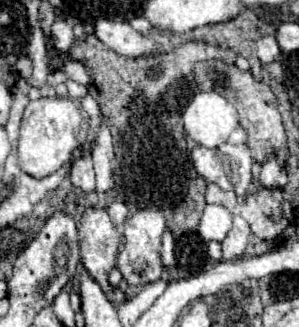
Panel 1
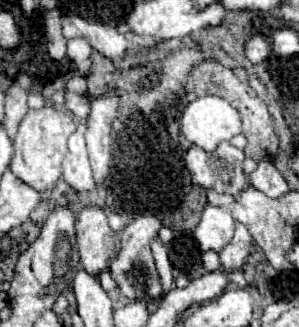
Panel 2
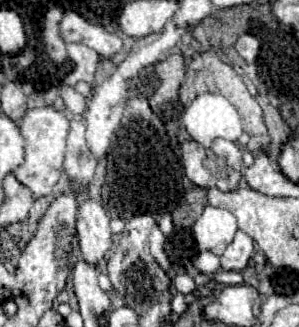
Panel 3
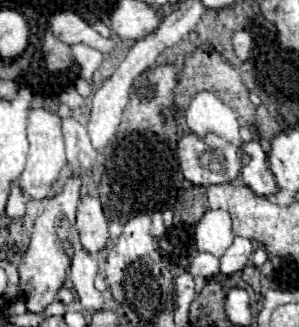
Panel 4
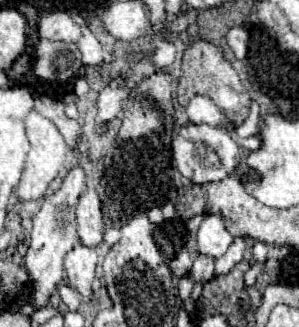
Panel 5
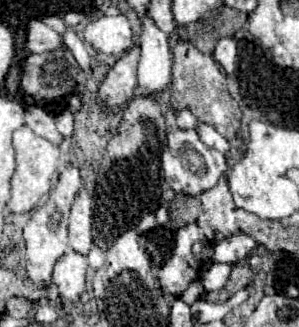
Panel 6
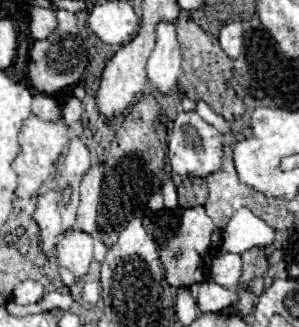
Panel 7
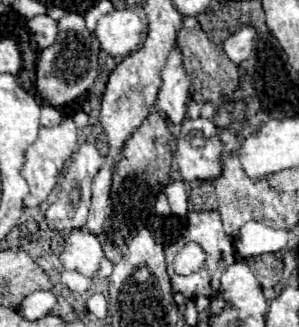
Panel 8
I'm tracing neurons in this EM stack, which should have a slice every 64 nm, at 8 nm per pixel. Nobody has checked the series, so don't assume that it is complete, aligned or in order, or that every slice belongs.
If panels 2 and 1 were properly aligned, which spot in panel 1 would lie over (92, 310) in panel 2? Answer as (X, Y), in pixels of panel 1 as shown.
(93, 303)

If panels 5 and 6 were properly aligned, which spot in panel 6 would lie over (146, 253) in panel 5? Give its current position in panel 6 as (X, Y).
(138, 266)

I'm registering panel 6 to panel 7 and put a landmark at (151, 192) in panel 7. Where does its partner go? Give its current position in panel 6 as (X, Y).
(143, 205)

